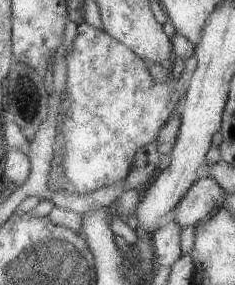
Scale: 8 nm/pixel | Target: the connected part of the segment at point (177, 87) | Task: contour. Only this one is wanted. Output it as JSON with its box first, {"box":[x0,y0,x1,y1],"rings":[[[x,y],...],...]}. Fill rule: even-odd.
{"box":[60,22,187,194],"rings":[[[87,22],[78,25],[71,53],[65,57],[67,64],[66,119],[64,125],[64,183],[60,190],[84,194],[101,187],[113,185],[127,178],[133,167],[135,153],[158,139],[159,131],[167,125],[171,115],[184,101],[187,80],[183,75],[176,79],[169,65],[167,80],[159,82],[147,69],[147,64],[123,43]]]}

